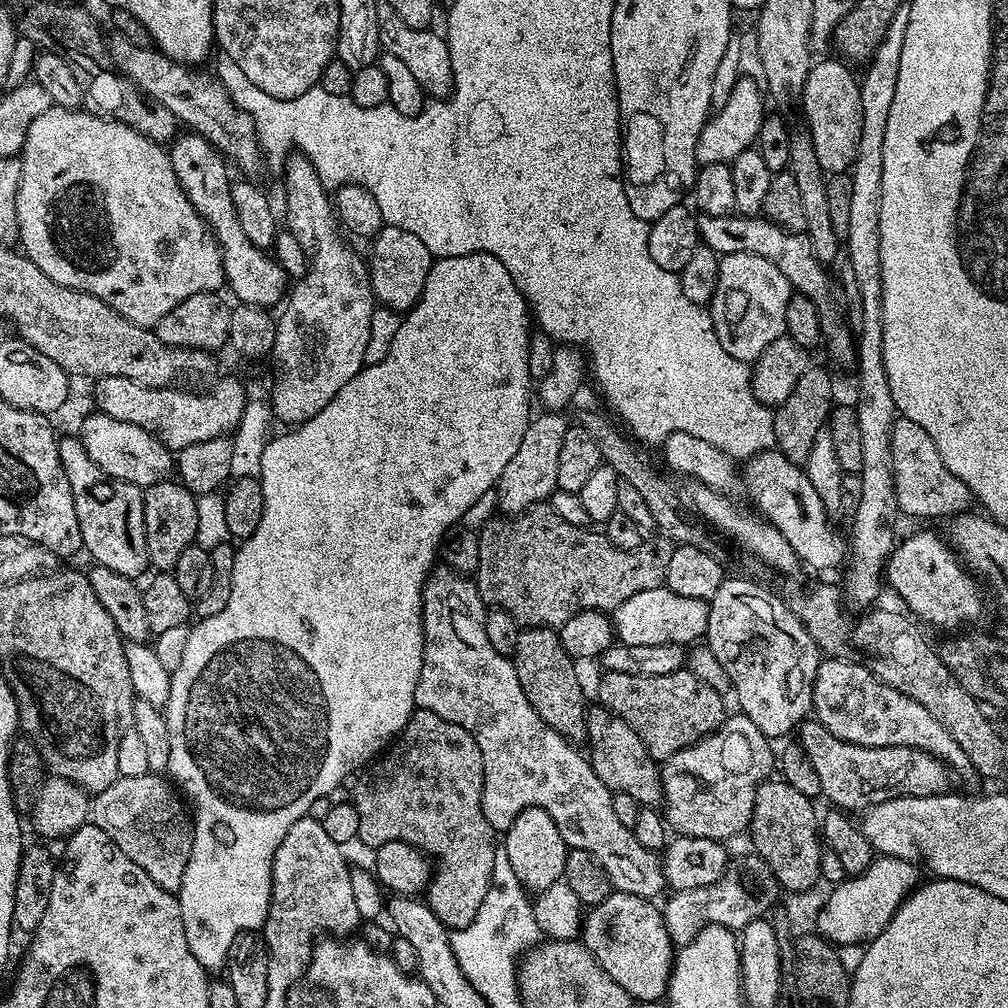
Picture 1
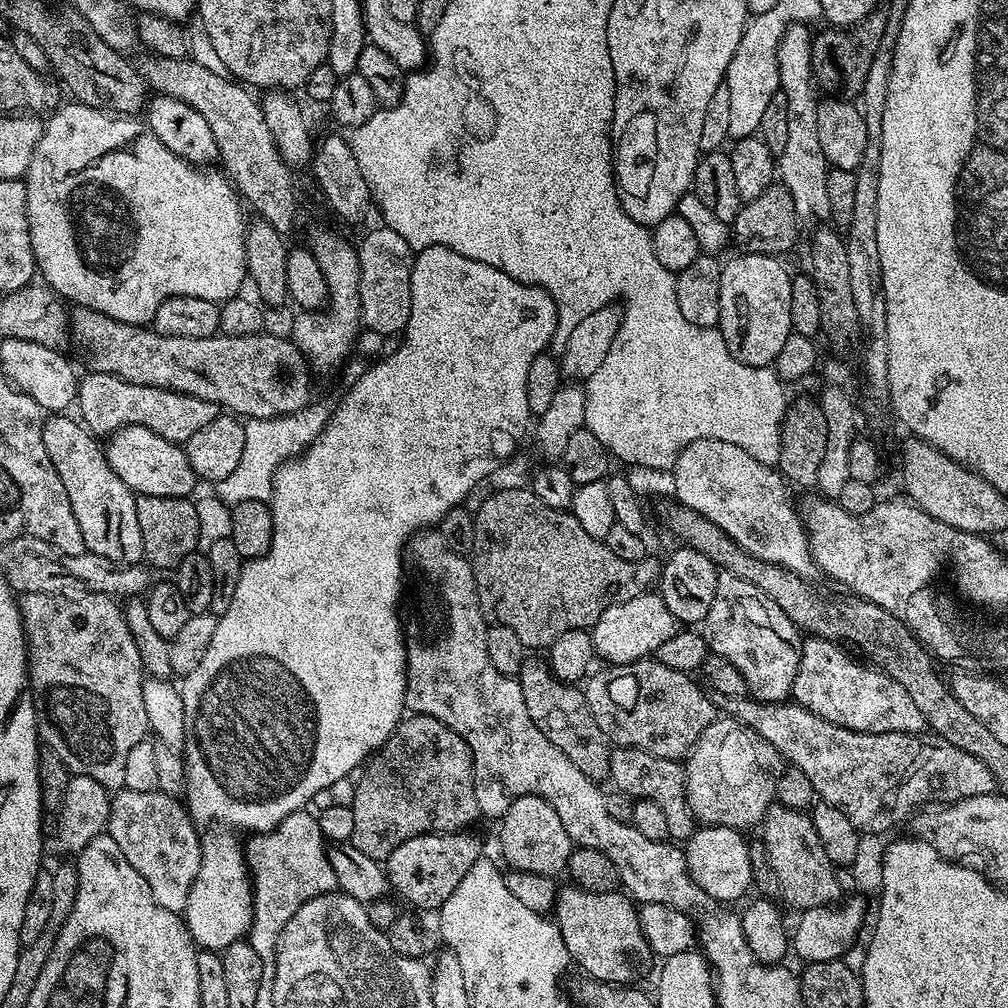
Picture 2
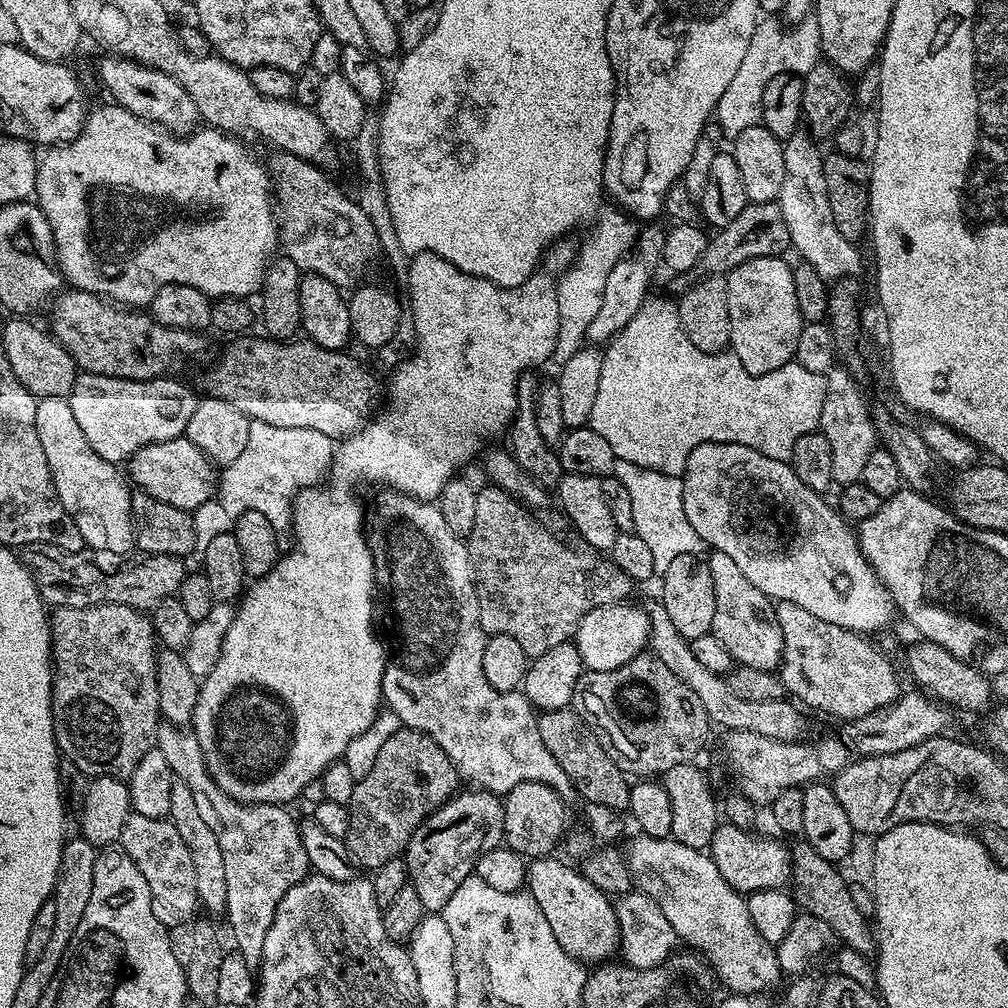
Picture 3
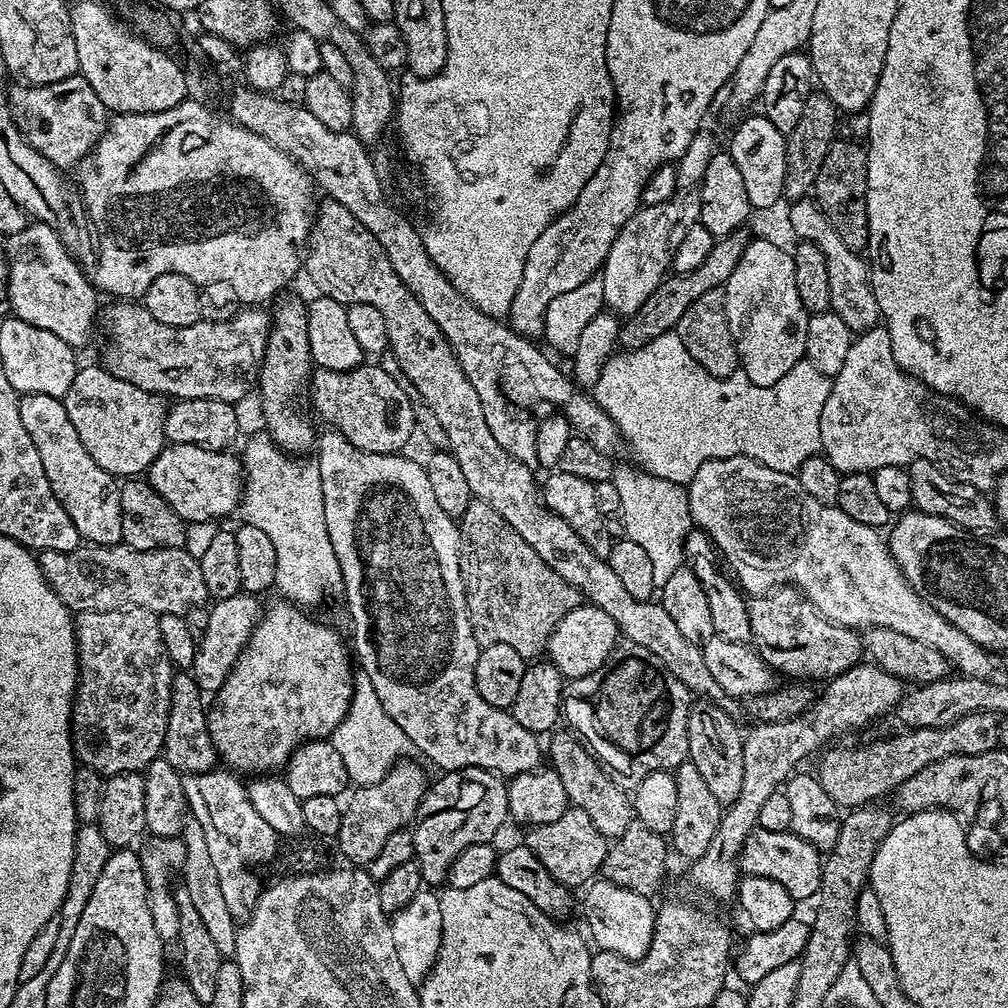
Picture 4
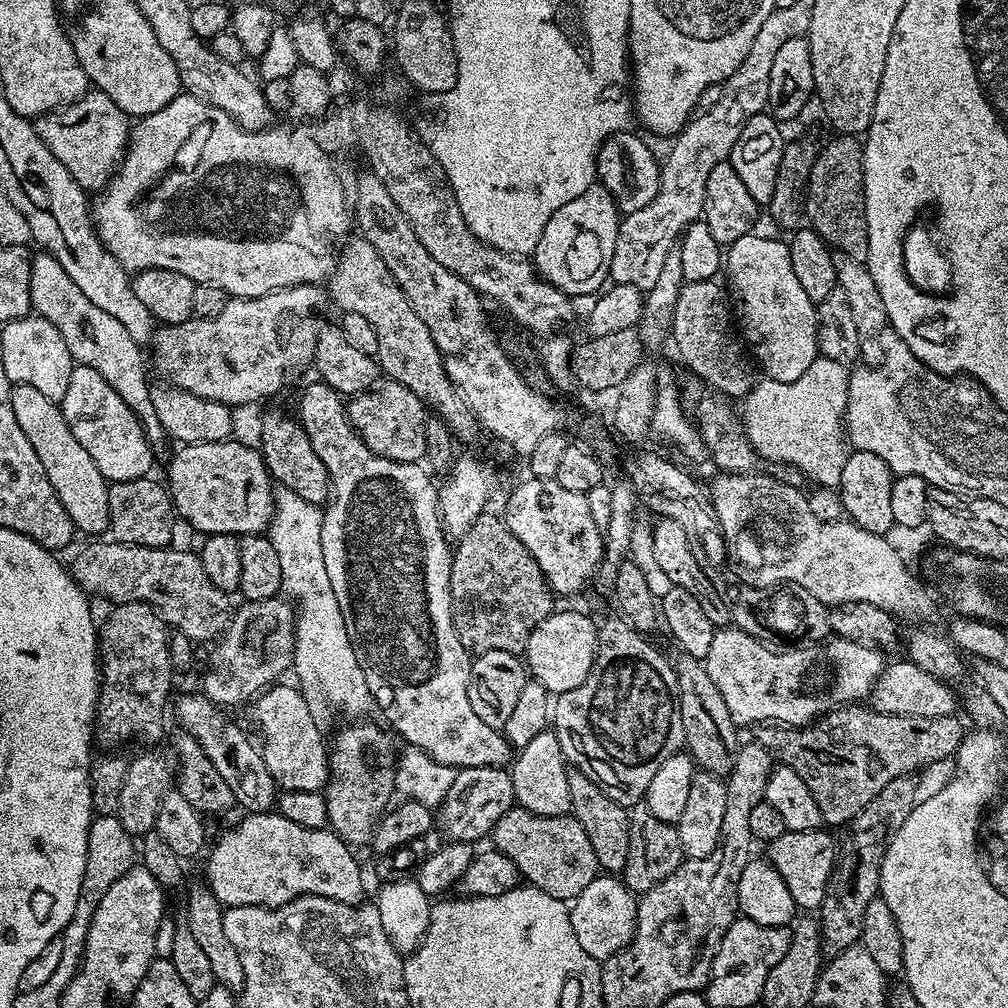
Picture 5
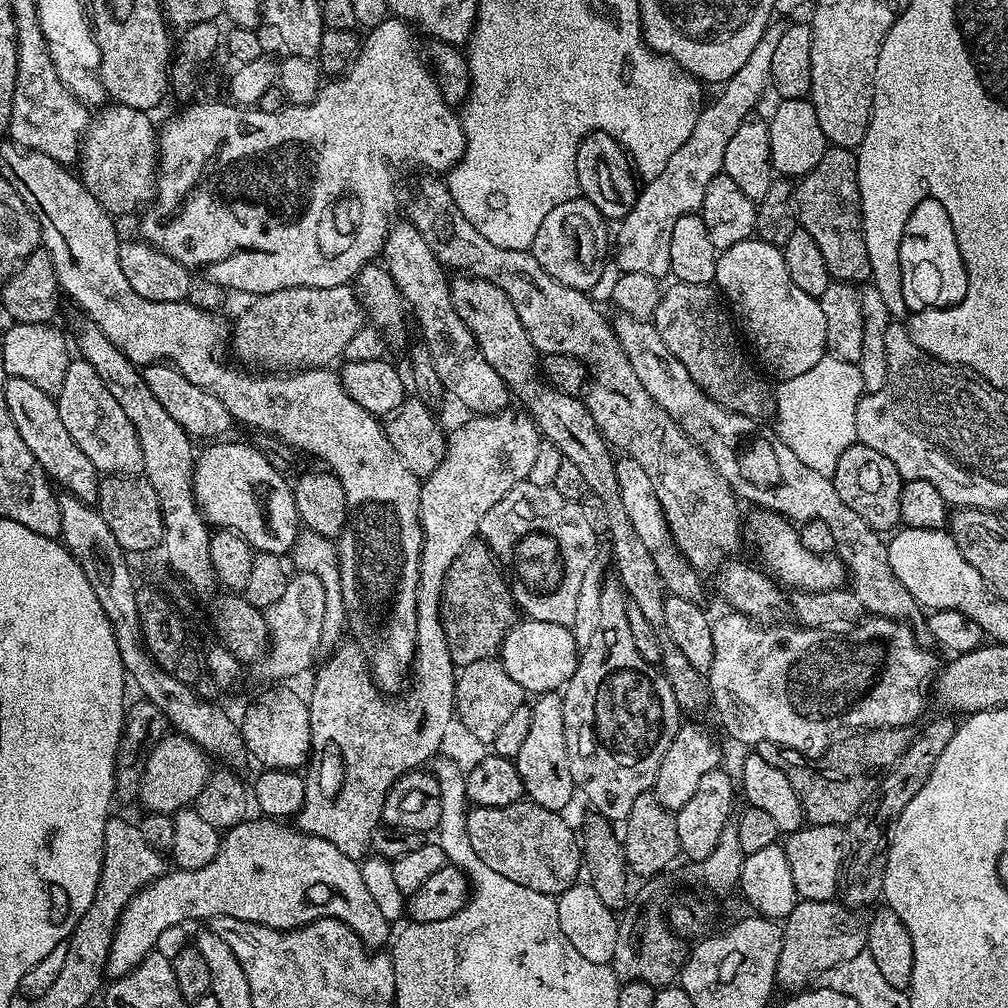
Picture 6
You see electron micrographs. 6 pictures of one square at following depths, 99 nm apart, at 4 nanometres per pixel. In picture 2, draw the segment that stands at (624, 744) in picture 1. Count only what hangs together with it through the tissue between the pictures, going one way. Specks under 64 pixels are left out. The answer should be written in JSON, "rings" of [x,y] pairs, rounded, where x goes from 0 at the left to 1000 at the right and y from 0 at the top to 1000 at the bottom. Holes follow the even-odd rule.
{"rings":[[[611,740],[606,743],[605,774],[611,777],[621,789],[631,794],[645,794],[657,800],[661,808],[663,828],[668,834],[681,835],[690,824],[692,815],[687,811],[681,792],[681,772],[679,759],[671,752],[656,752],[638,746],[636,742],[626,740]]]}

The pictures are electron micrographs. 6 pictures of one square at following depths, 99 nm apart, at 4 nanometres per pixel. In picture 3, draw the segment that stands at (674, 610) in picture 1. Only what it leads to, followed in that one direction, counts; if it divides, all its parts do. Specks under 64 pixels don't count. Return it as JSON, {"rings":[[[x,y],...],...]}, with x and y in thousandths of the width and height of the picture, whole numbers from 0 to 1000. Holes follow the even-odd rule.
{"rings":[[[627,597],[598,599],[585,605],[572,621],[569,632],[580,664],[584,667],[613,665],[613,661],[636,650],[643,643],[643,621],[642,608],[637,603],[630,603]]]}

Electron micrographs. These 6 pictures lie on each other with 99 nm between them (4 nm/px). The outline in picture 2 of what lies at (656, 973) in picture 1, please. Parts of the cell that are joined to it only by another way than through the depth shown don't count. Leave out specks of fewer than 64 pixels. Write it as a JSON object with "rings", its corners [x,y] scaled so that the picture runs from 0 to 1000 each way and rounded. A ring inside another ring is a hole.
{"rings":[[[570,879],[557,880],[552,887],[552,900],[550,902],[550,916],[554,919],[554,923],[558,927],[558,935],[562,938],[563,947],[568,957],[576,956],[580,960],[582,967],[588,972],[598,972],[600,976],[614,976],[616,978],[626,977],[639,963],[643,960],[643,955],[649,952],[649,945],[644,942],[641,931],[637,927],[637,919],[635,918],[635,906],[632,898],[618,884],[609,885],[580,885],[579,882]]]}

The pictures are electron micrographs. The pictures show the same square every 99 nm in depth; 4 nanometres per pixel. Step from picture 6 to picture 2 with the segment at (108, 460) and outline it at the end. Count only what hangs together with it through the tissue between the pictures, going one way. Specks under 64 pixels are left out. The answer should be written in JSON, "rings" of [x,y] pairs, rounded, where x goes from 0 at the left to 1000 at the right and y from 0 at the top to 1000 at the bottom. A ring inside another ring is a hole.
{"rings":[[[88,368],[86,372],[78,378],[74,400],[77,405],[79,401],[77,413],[83,424],[99,435],[106,435],[125,423],[145,423],[145,427],[153,427],[153,431],[182,441],[200,423],[208,423],[216,412],[215,402],[188,391],[125,379],[104,369]]]}

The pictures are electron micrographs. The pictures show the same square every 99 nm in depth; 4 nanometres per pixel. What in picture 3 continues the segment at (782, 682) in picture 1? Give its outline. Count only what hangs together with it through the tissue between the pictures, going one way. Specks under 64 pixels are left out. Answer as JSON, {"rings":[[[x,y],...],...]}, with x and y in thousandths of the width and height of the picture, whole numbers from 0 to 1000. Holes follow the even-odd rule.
{"rings":[[[707,547],[700,559],[704,573],[708,573],[708,617],[705,630],[720,641],[731,660],[748,662],[754,666],[769,668],[774,661],[776,636],[770,621],[770,605],[767,596],[752,581],[740,577],[740,573],[728,562],[721,550]]]}

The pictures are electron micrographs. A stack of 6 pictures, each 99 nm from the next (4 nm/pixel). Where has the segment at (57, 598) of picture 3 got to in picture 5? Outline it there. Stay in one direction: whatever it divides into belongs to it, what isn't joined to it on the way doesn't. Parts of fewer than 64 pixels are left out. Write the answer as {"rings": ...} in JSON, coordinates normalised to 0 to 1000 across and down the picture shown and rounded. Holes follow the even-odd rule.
{"rings":[[[91,538],[84,548],[79,548],[75,552],[75,557],[69,560],[69,566],[71,572],[75,575],[78,583],[82,583],[87,588],[88,592],[95,593],[95,591],[104,591],[105,594],[111,595],[112,600],[128,599],[129,597],[143,597],[149,602],[154,603],[158,607],[163,618],[170,621],[174,626],[185,629],[185,633],[188,633],[191,637],[210,637],[215,633],[221,631],[223,623],[226,622],[227,615],[230,614],[232,606],[232,599],[229,599],[227,588],[216,585],[216,581],[212,581],[212,577],[208,577],[208,573],[204,573],[204,565],[200,565],[200,558],[197,551],[193,547],[182,548],[176,542],[168,542],[165,544],[146,544],[145,542],[133,542],[132,540],[116,540],[114,538],[106,538],[107,540],[95,540],[99,538]]]}

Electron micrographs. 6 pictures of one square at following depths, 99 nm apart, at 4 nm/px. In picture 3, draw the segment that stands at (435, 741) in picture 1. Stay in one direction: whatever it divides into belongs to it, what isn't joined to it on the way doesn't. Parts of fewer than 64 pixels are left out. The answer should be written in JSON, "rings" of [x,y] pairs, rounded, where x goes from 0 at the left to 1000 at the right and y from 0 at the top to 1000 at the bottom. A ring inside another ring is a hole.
{"rings":[[[398,720],[394,726],[387,728],[387,732],[383,732],[383,736],[379,736],[379,744],[375,744],[375,752],[371,752],[367,768],[352,775],[350,780],[345,808],[347,819],[340,832],[345,839],[346,850],[354,858],[364,855],[365,832],[369,829],[369,821],[385,833],[404,834],[413,826],[414,819],[452,789],[452,777],[452,761],[438,740],[415,724]]]}

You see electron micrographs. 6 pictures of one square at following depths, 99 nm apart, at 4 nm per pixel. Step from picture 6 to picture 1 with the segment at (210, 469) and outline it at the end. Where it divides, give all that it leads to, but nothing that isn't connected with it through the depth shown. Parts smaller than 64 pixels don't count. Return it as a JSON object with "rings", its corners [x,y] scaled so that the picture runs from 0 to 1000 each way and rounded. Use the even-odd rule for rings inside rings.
{"rings":[[[98,407],[92,409],[92,413],[84,415],[83,422],[77,426],[77,432],[85,442],[85,450],[89,450],[89,454],[93,454],[93,458],[97,458],[97,462],[101,462],[105,470],[126,480],[136,480],[141,486],[172,471],[172,449],[160,437],[141,427],[141,423],[109,415]]]}

